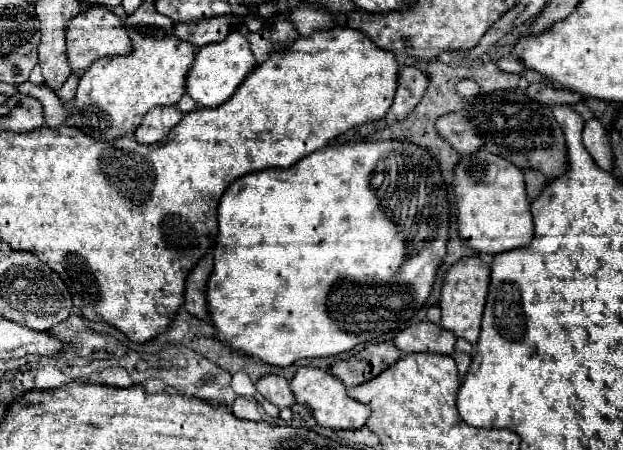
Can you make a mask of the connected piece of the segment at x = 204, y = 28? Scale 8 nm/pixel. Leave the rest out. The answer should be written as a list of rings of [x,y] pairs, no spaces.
[[[215,16],[209,20],[199,20],[189,24],[175,24],[175,36],[199,48],[207,44],[223,42],[229,30],[231,30],[231,16]]]

